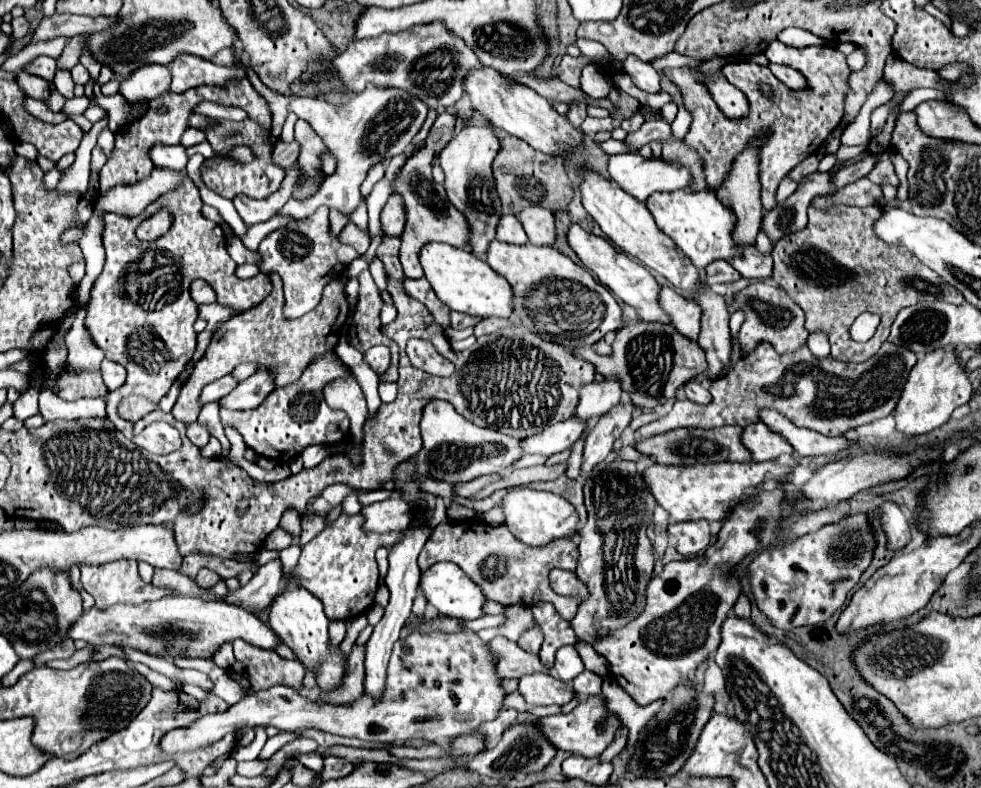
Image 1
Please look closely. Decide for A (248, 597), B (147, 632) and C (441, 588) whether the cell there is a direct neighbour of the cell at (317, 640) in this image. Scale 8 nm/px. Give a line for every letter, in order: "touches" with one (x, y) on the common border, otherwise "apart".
A: touches (275, 595)
B: touches (274, 632)
C: apart

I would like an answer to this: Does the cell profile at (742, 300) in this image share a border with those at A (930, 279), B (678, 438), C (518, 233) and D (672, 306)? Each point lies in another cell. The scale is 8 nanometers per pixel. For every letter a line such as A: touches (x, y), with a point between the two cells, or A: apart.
A: touches (798, 305)
B: apart
C: apart
D: apart

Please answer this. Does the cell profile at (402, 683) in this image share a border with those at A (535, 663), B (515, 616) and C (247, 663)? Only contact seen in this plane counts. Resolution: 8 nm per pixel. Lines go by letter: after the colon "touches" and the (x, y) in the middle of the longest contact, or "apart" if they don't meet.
A: touches (497, 660)
B: touches (481, 639)
C: touches (272, 686)

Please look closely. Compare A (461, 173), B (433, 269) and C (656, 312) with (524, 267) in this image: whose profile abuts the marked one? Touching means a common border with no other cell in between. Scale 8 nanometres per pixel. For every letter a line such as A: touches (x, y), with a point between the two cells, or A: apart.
A: touches (488, 247)
B: touches (506, 281)
C: touches (600, 282)

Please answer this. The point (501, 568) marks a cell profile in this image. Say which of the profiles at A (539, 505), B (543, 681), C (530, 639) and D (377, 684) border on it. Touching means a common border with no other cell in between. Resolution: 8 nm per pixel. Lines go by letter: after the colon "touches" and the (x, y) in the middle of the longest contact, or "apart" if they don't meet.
A: touches (533, 545)
B: apart
C: apart
D: touches (420, 552)

